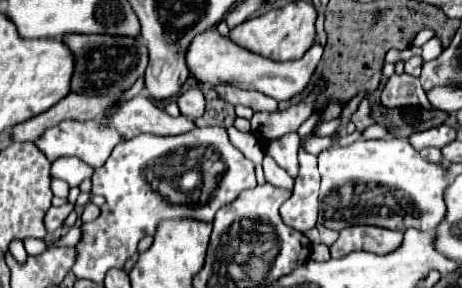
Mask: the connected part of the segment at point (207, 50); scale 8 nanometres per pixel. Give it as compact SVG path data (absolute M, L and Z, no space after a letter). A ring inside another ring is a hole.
M208 29L206 33L200 33L198 37L194 37L186 53L186 61L188 61L188 69L192 71L192 75L202 83L210 83L212 87L234 85L238 89L250 89L250 91L264 93L268 97L274 97L276 101L286 101L306 89L322 55L323 48L316 43L302 59L280 63L280 61L260 57L258 53L250 53L248 49L234 45L228 37L222 37L216 29Z

